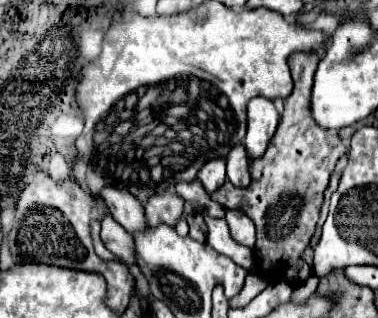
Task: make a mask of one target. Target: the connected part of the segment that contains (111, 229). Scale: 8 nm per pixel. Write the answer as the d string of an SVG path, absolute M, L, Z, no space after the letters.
M110 214L102 220L102 242L104 246L118 256L124 264L136 264L136 248L134 236L128 234Z

